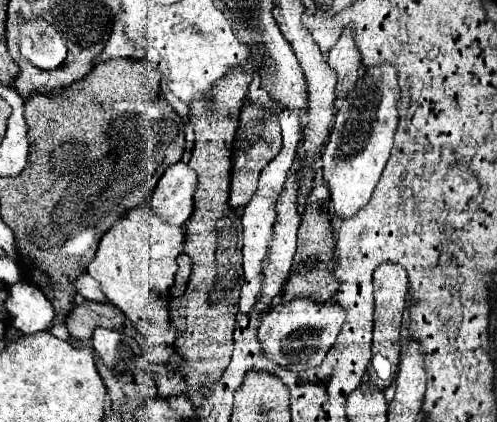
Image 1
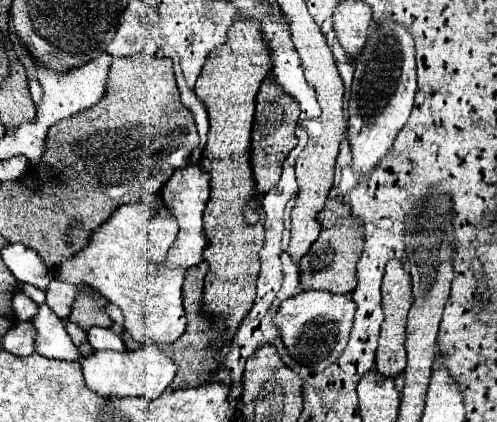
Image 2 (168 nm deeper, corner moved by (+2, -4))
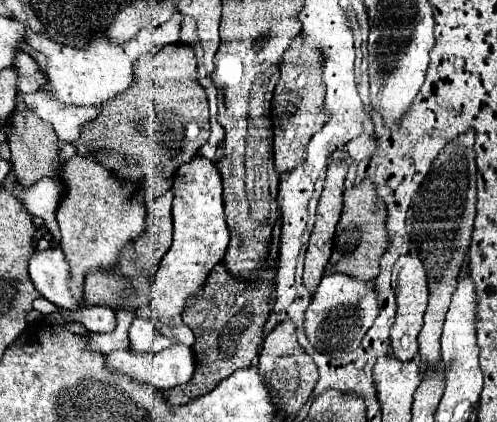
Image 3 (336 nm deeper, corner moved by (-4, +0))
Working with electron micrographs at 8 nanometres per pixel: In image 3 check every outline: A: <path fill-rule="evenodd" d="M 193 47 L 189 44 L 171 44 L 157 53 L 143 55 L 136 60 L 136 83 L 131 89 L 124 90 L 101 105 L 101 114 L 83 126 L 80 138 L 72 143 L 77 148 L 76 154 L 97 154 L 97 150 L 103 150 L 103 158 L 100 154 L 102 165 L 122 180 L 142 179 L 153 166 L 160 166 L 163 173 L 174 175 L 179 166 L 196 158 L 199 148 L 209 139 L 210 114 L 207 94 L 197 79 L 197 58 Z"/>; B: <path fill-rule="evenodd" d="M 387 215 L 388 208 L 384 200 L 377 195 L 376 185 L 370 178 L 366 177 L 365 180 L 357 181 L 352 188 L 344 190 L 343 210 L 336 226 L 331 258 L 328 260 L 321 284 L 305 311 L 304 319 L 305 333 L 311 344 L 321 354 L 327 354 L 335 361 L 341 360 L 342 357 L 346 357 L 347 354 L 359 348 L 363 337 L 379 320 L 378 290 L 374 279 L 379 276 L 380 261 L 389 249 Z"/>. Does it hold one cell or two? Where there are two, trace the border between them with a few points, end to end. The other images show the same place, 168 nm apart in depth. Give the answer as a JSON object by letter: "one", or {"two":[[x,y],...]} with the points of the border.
{"A":"one","B":{"two":[[326,271],[344,272],[359,279],[373,280]]}}

